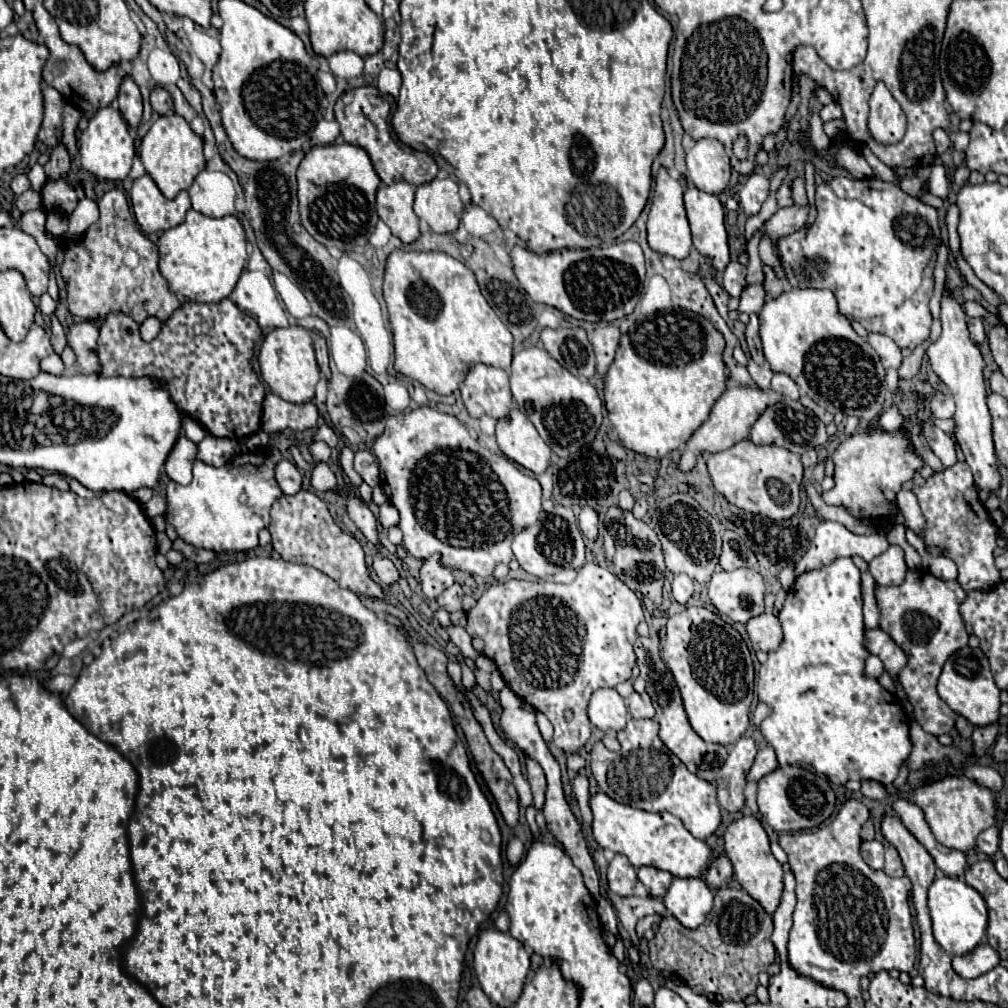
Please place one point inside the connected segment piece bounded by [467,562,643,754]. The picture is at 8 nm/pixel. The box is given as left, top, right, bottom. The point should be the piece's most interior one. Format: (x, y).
(555, 644)

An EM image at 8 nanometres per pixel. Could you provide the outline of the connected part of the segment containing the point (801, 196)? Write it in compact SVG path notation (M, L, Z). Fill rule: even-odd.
M797 178L793 180L793 200L797 206L807 206L807 194L805 194L805 180Z

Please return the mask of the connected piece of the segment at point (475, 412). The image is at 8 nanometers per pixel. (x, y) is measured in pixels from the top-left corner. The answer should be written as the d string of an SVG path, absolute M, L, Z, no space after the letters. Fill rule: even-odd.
M475 364L461 384L461 398L473 418L483 414L499 420L507 416L513 404L509 390L509 374L501 368Z

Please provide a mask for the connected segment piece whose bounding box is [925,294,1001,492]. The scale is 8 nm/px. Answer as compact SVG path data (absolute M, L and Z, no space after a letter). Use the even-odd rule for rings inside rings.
M943 294L941 298L941 326L943 332L941 336L929 344L927 348L927 358L933 368L933 372L943 380L943 384L949 388L957 410L955 410L955 438L959 440L961 452L965 456L965 462L969 464L975 483L988 492L993 492L999 488L1001 475L997 470L997 460L995 460L995 448L993 448L993 438L991 438L991 416L985 404L987 398L987 388L985 388L985 378L983 378L983 356L979 348L969 340L967 332L967 322L965 322L965 312L963 306L953 298Z

